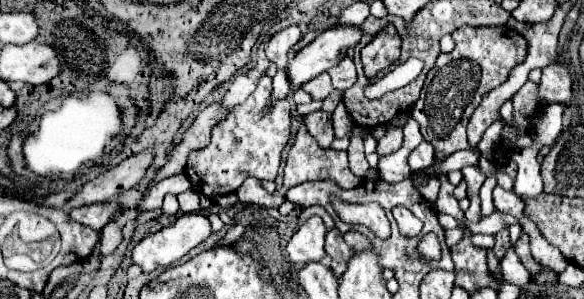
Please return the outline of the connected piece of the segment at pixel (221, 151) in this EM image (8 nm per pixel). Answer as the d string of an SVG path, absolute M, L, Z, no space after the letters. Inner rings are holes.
M264 75L246 102L235 106L231 114L213 128L209 146L193 150L189 154L185 174L189 176L197 192L209 198L217 198L235 192L247 176L255 176L259 180L275 180L281 162L281 152L291 132L291 104L289 100L273 102L271 93L272 79ZM267 107L269 112L261 114L261 110Z

